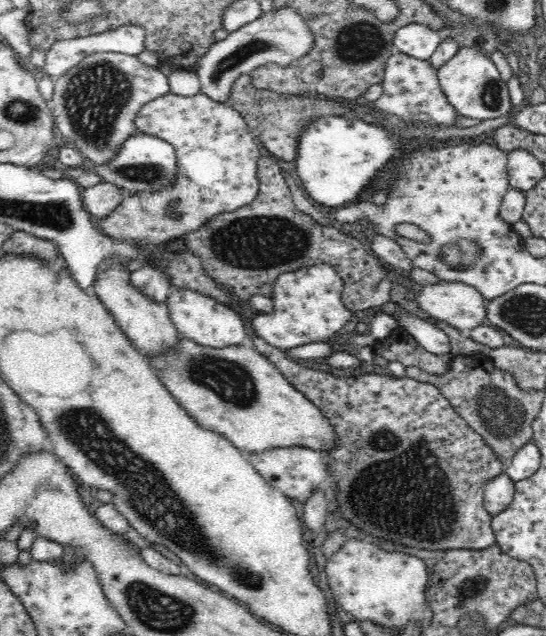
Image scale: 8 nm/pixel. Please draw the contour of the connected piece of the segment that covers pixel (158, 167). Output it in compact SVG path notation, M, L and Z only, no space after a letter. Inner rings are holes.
M138 133L127 138L113 161L92 170L102 176L107 183L112 182L122 188L137 192L158 192L175 185L178 172L176 149L170 143L157 136Z

